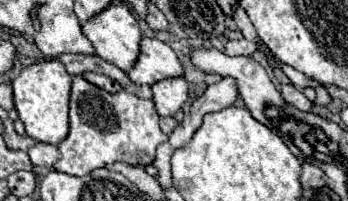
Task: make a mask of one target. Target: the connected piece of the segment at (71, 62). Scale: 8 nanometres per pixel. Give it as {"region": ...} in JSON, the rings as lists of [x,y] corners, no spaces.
{"region":[[[64,53],[64,55],[60,55],[58,59],[64,63],[64,67],[66,67],[66,71],[68,71],[70,75],[82,75],[82,73],[86,73],[86,71],[102,73],[102,75],[106,75],[106,77],[118,81],[128,93],[134,93],[134,95],[138,95],[138,97],[142,97],[142,99],[152,99],[152,91],[150,91],[148,85],[142,87],[142,85],[132,83],[130,77],[128,77],[122,69],[118,69],[116,65],[112,65],[112,63],[104,61],[104,59],[100,59],[98,55],[70,55],[70,53]]]}

